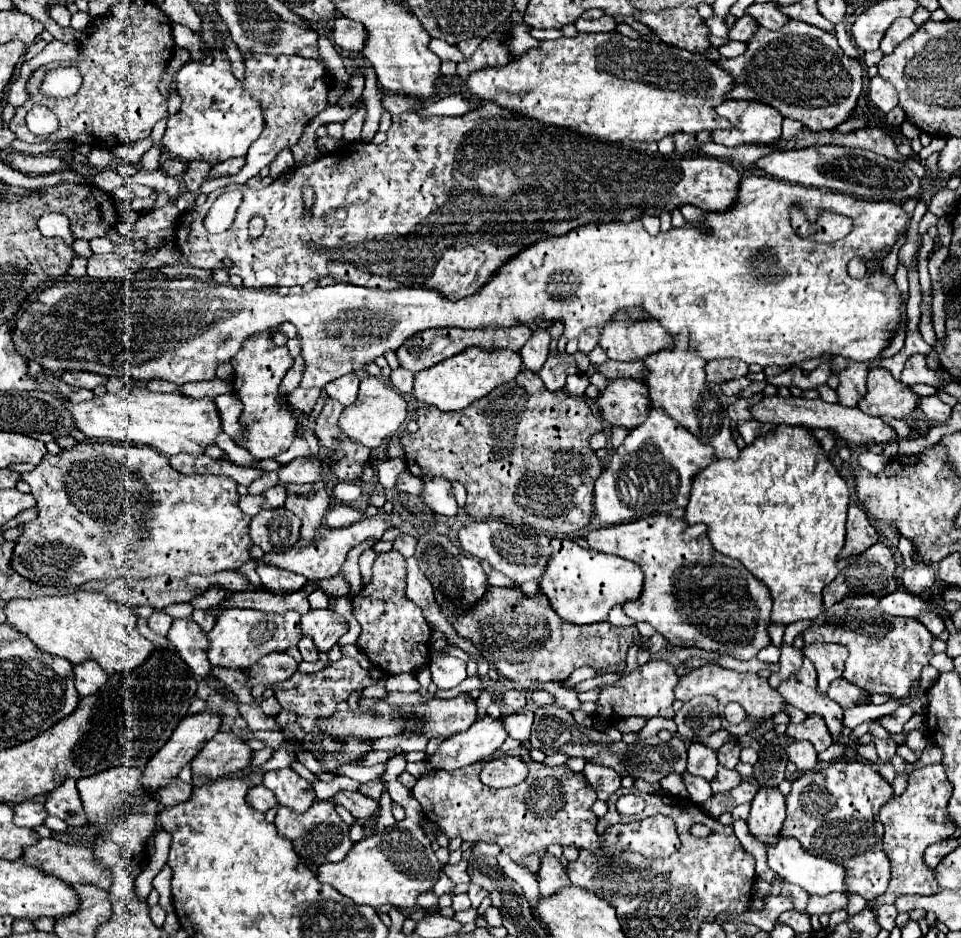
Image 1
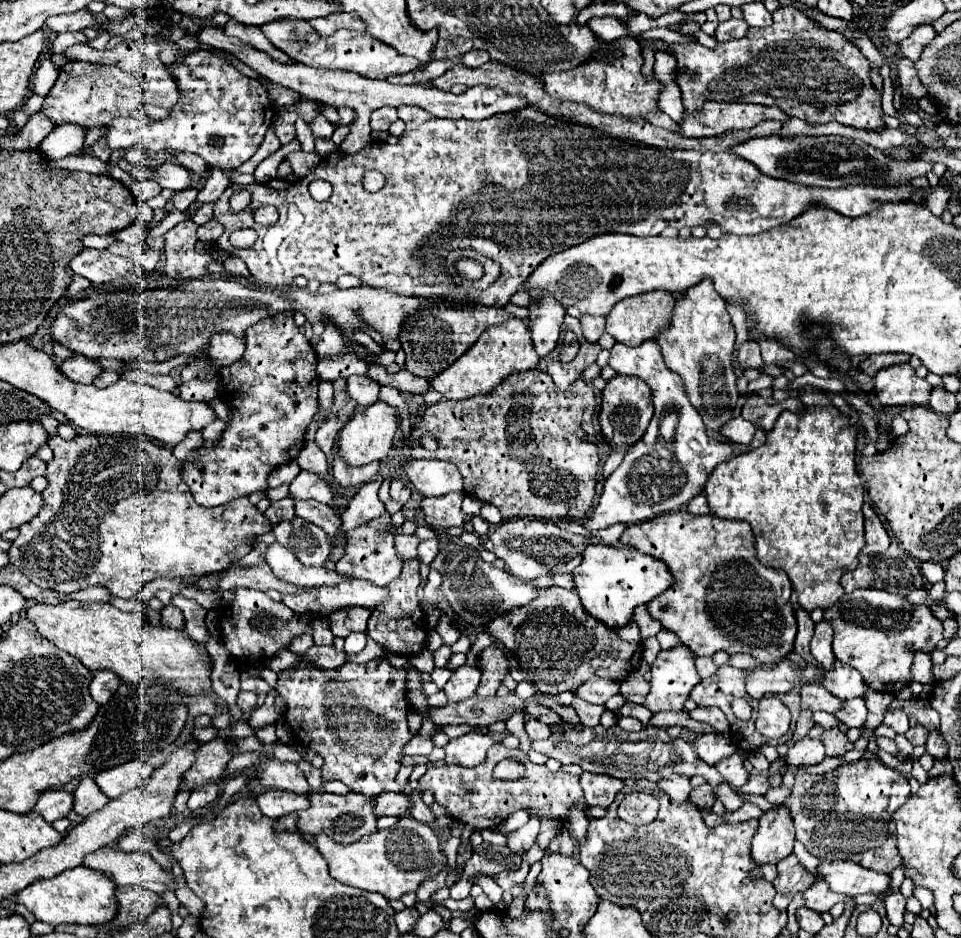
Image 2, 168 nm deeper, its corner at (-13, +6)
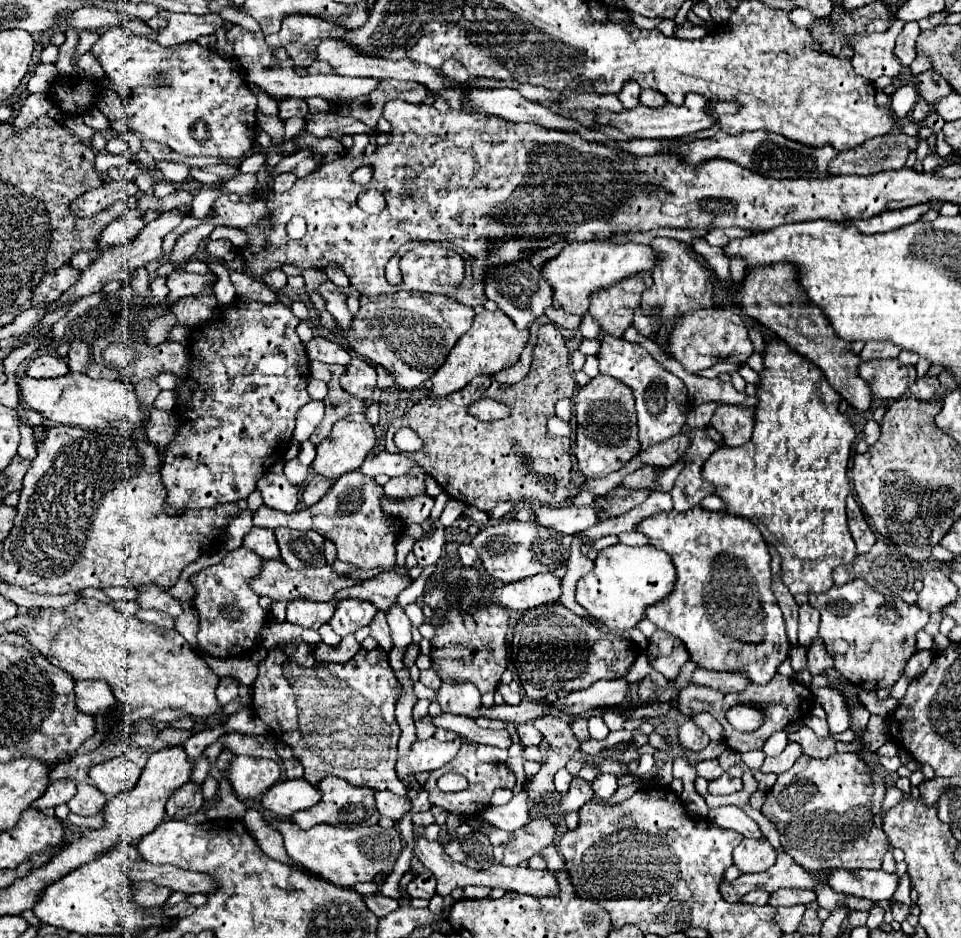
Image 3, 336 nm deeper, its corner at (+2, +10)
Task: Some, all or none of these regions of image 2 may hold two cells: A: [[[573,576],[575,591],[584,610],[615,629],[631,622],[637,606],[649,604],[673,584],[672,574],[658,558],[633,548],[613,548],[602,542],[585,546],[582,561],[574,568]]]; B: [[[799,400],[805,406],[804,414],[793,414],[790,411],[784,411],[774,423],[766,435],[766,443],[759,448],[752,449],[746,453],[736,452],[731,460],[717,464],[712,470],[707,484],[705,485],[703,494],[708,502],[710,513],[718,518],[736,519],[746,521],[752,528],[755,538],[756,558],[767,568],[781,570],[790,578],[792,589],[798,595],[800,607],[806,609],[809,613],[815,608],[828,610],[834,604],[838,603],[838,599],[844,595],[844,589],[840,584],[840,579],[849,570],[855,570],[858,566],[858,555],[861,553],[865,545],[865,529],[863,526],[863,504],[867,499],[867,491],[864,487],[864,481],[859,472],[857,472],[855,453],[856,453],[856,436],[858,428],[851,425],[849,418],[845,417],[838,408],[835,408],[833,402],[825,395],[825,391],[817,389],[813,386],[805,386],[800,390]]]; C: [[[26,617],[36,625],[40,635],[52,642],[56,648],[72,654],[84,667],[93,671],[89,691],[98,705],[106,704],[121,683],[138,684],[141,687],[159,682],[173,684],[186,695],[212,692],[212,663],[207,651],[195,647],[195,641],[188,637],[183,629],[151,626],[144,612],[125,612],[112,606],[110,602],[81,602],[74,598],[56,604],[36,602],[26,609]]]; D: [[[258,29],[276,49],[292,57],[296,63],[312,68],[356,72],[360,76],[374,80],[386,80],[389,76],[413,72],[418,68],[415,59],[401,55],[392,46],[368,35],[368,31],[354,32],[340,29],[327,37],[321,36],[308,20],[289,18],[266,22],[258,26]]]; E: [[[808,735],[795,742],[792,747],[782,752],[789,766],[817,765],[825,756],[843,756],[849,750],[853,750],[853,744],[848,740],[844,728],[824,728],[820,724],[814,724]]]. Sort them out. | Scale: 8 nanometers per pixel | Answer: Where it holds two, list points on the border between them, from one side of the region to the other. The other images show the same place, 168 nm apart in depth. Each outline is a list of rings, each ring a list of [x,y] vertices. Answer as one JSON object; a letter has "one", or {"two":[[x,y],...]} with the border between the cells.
{"A":"one","B":"one","C":{"two":[[93,671],[95,669],[109,668],[121,682]]},"D":"one","E":{"two":[[807,736],[818,738],[824,746],[826,755]]}}

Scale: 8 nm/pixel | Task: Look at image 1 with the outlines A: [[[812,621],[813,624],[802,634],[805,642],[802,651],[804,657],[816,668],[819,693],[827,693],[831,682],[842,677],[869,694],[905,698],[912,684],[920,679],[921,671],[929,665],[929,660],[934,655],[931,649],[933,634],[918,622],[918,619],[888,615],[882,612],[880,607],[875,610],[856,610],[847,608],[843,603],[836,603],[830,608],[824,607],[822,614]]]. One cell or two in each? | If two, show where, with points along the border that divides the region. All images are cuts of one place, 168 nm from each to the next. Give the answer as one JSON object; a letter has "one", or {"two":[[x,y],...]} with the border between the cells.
{"A":{"two":[[805,645],[810,642],[832,642],[842,645],[847,651],[842,676]]}}

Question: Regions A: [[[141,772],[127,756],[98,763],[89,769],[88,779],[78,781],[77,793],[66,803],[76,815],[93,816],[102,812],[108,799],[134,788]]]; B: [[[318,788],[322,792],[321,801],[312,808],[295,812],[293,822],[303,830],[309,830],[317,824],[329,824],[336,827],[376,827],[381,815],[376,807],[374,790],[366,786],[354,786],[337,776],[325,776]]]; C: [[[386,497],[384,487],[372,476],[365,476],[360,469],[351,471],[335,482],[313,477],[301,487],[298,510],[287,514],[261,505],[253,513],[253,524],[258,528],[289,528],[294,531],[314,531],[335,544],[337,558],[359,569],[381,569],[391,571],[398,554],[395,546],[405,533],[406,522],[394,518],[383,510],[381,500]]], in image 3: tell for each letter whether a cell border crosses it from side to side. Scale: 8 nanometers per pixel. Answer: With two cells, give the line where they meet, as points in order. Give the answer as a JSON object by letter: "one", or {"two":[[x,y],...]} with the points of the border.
{"A":{"two":[[87,780],[98,789],[108,798]]},"B":"one","C":{"two":[[331,482],[327,491],[315,503],[299,508]]}}

